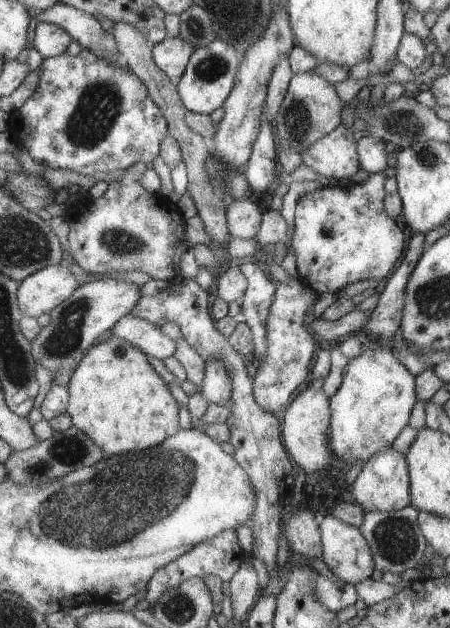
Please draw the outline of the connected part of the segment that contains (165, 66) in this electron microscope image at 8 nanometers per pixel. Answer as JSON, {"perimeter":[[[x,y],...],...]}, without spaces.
{"perimeter":[[[180,35],[168,37],[151,49],[157,67],[171,79],[179,79],[195,48]]]}

